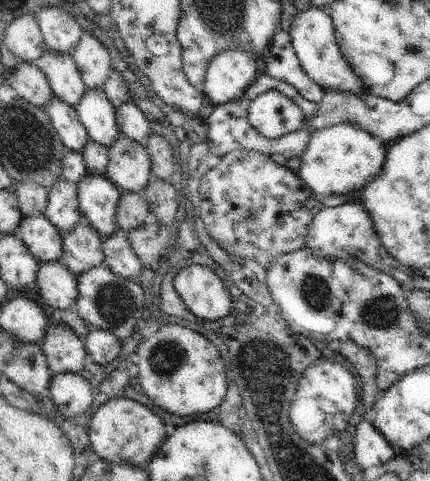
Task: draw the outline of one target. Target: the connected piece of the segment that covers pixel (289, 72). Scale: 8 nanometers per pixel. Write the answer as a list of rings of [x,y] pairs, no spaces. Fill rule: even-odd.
[[[279,29],[272,38],[269,48],[270,50],[264,56],[265,74],[294,86],[310,102],[317,103],[324,98],[324,89],[302,70],[289,32]]]

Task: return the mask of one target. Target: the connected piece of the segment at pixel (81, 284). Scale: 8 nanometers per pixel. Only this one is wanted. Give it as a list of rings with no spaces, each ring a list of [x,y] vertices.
[[[105,262],[98,264],[96,268],[90,268],[84,274],[78,274],[77,281],[79,294],[75,302],[76,312],[84,322],[100,330],[112,332],[121,343],[137,332],[145,313],[144,291],[140,282],[116,276]]]

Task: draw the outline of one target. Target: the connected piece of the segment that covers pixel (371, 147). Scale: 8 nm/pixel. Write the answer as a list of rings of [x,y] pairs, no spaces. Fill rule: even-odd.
[[[337,124],[310,134],[310,142],[306,152],[300,159],[298,176],[304,180],[306,186],[323,196],[346,196],[363,190],[374,182],[384,166],[388,145],[382,144],[378,138],[368,134],[366,130],[352,126],[352,124]]]

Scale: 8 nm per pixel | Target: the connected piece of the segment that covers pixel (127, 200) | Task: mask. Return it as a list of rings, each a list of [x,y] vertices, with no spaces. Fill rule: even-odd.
[[[126,192],[118,200],[115,219],[119,229],[131,232],[150,218],[149,202],[144,195]]]

